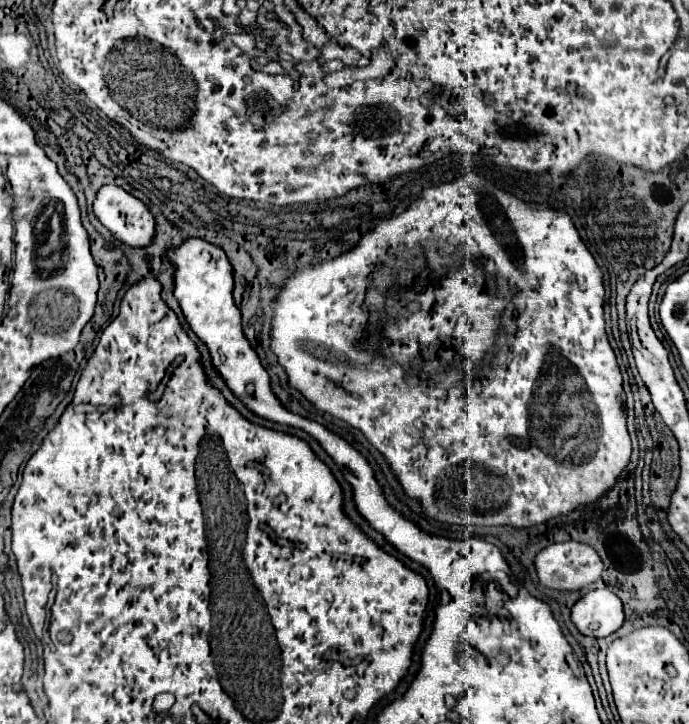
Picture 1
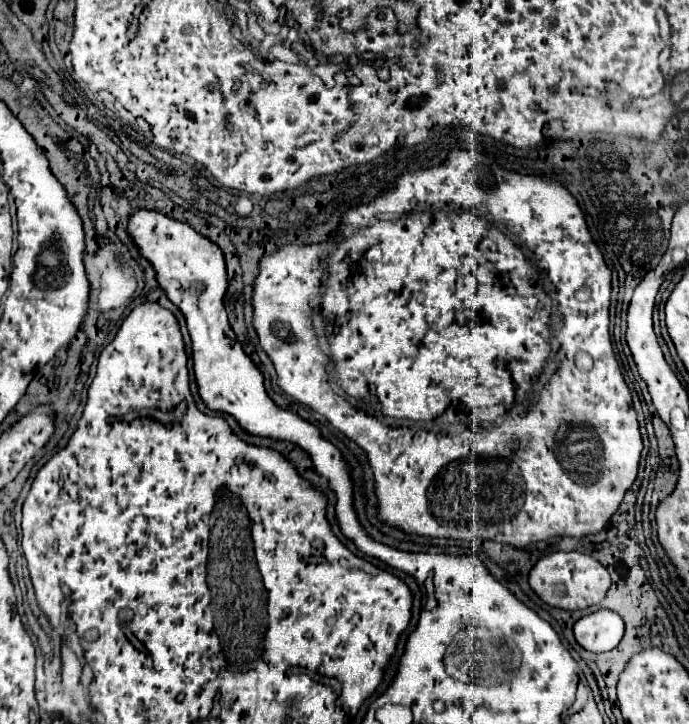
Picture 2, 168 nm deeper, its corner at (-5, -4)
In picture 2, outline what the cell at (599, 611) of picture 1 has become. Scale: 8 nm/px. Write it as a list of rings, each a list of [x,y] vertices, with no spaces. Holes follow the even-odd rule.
[[[599,610],[577,620],[573,626],[573,634],[579,646],[589,652],[601,654],[613,650],[621,642],[623,628],[625,624],[619,614],[611,610]]]

